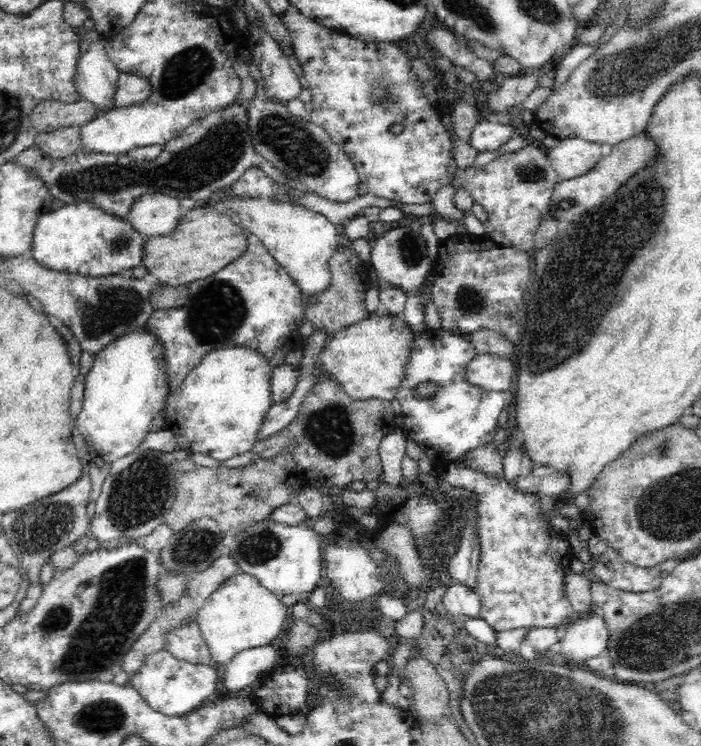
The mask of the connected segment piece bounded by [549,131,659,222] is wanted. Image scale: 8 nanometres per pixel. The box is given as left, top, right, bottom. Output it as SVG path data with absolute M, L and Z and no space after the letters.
M643 131L616 143L611 152L596 163L592 171L571 180L564 180L555 187L549 203L550 214L558 222L572 222L580 214L584 214L584 210L600 207L600 204L607 202L630 178L642 171L642 168L652 166L658 158L658 152L656 141L652 141L651 136Z

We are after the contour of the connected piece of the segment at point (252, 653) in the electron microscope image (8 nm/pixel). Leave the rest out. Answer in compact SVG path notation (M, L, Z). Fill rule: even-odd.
M270 644L244 649L223 667L224 686L230 694L234 694L261 680L278 662L278 652Z

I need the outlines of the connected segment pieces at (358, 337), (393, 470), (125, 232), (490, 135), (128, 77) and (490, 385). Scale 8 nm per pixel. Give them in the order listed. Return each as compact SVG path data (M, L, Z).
M374 312L361 322L333 332L315 358L315 378L328 374L350 399L390 401L396 398L416 333L406 324L403 313L378 316Z
M393 428L379 444L383 482L398 485L403 478L402 459L406 455L407 436L402 428Z
M78 201L40 216L29 253L38 263L56 271L80 273L84 276L126 274L144 263L148 238L136 231L128 217L117 218L92 201Z
M485 118L476 123L472 128L470 140L468 143L476 148L477 152L496 152L502 148L510 137L514 136L514 127L512 124L502 124L495 119Z
M121 72L116 82L115 107L130 107L144 103L152 94L152 84L140 73Z
M476 353L469 360L466 381L490 391L507 391L512 388L516 364L511 359L492 353Z

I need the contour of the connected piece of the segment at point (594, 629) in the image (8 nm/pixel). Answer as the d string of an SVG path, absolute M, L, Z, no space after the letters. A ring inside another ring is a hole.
M586 612L582 618L567 622L566 632L560 638L562 655L571 665L582 665L590 658L607 652L608 627L604 618L596 612Z

